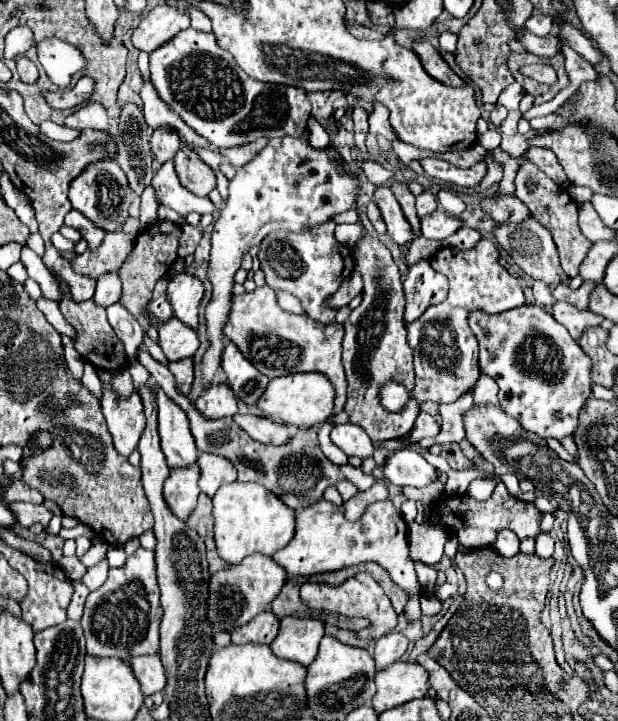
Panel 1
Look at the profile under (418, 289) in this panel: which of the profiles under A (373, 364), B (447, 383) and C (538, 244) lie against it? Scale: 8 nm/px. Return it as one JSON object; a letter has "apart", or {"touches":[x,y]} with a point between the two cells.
{"A":{"touches":[404,302]},"B":{"touches":[438,302]},"C":"apart"}

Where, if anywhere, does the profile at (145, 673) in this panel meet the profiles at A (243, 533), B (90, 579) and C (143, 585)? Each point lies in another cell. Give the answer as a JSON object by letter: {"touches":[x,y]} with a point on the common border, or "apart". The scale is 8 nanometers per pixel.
{"A":"apart","B":"apart","C":{"touches":[143,655]}}

